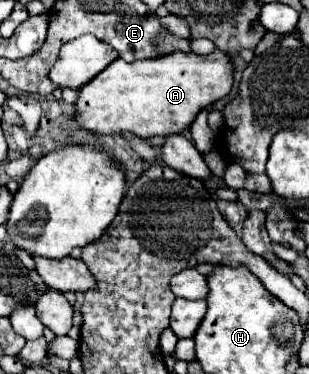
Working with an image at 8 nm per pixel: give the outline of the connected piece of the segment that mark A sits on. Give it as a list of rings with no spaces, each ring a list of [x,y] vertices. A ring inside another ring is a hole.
[[[213,50],[209,56],[199,56],[193,52],[173,52],[167,56],[131,63],[117,58],[101,74],[97,74],[89,84],[85,84],[79,90],[79,100],[75,104],[77,122],[85,130],[101,132],[101,134],[131,132],[139,138],[179,134],[193,124],[199,112],[211,110],[217,100],[225,98],[233,90],[233,72],[235,66],[231,62],[231,56],[221,50]]]

